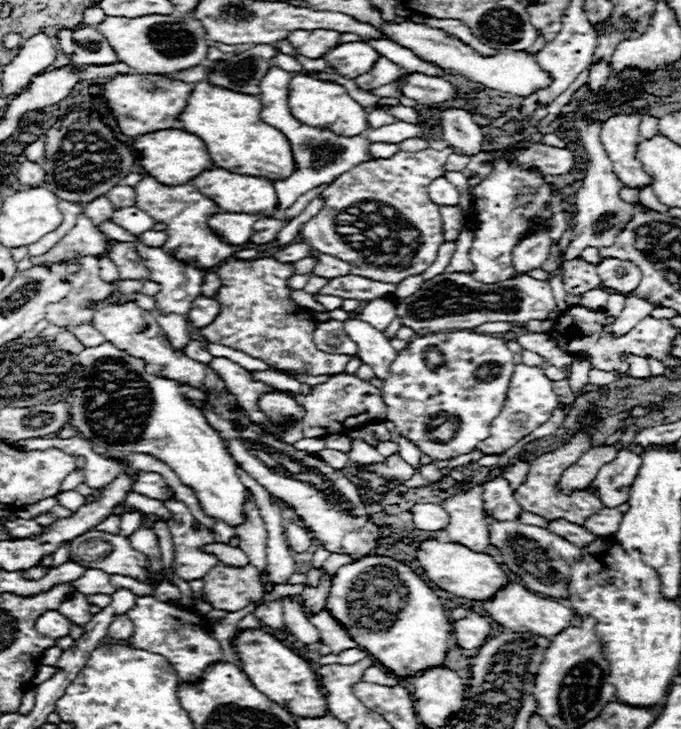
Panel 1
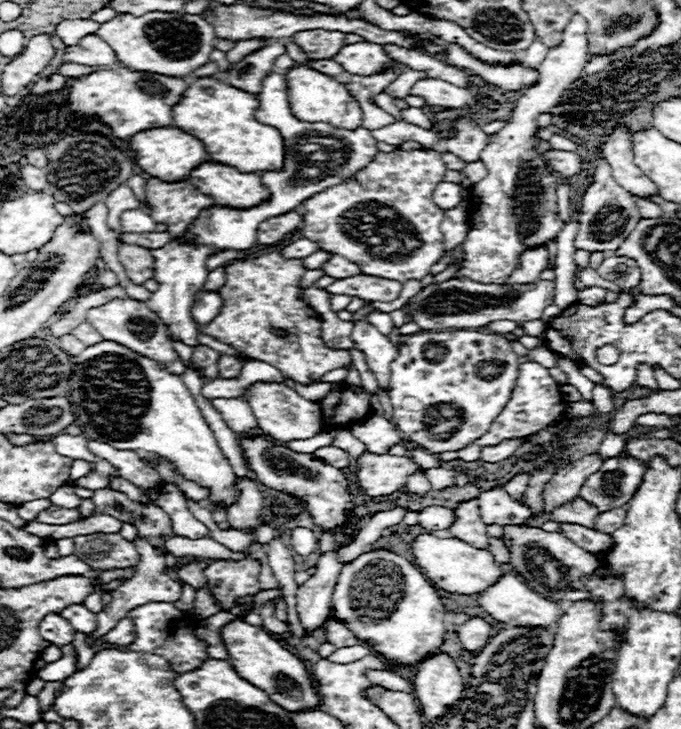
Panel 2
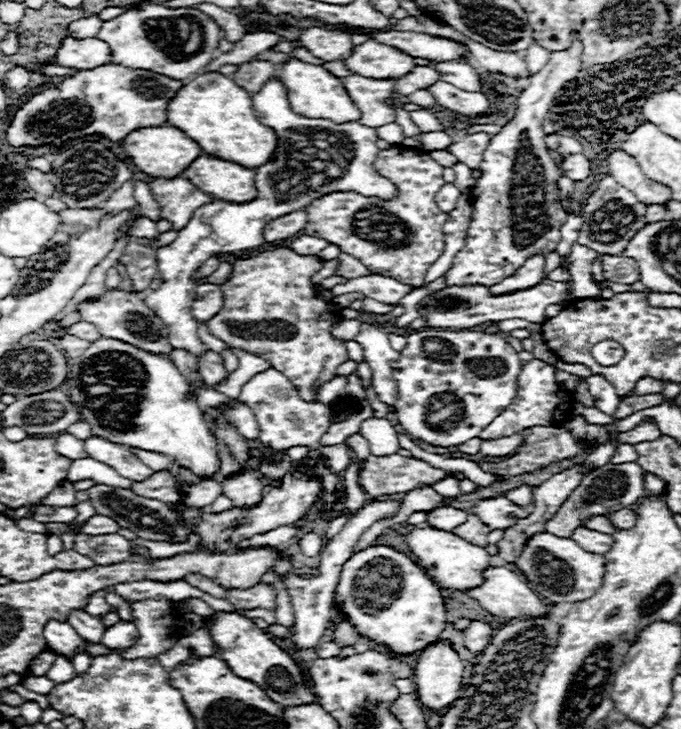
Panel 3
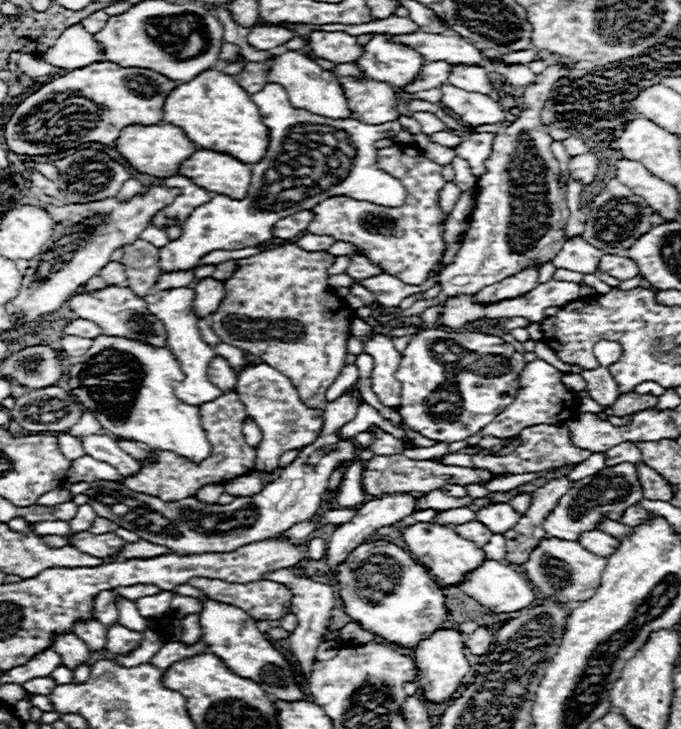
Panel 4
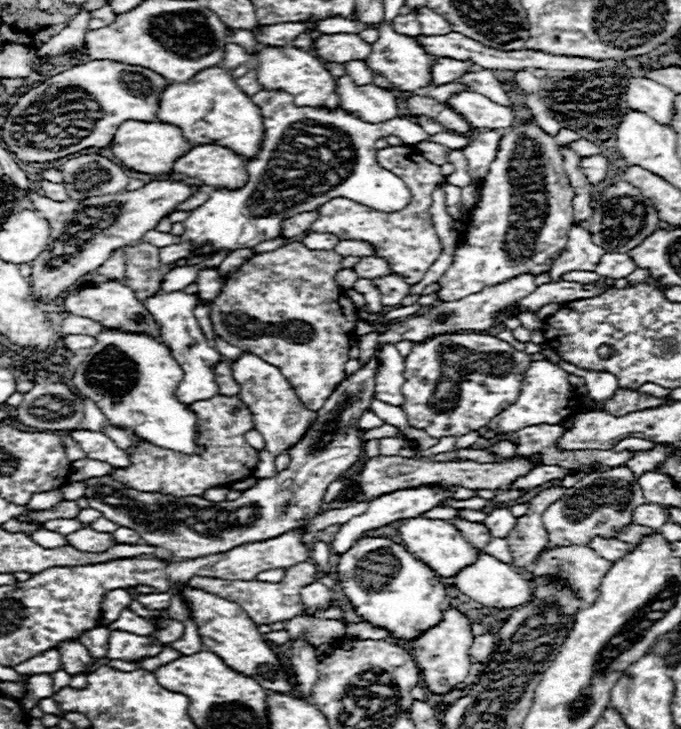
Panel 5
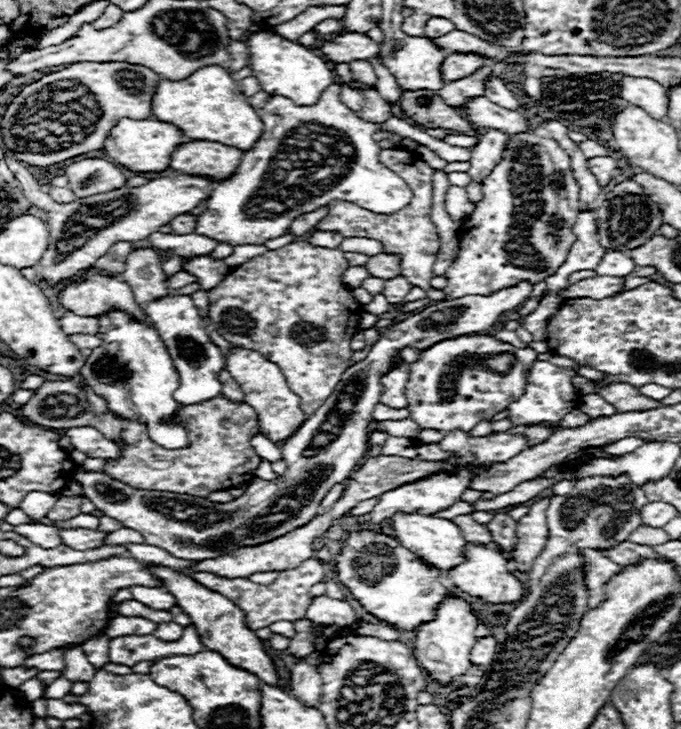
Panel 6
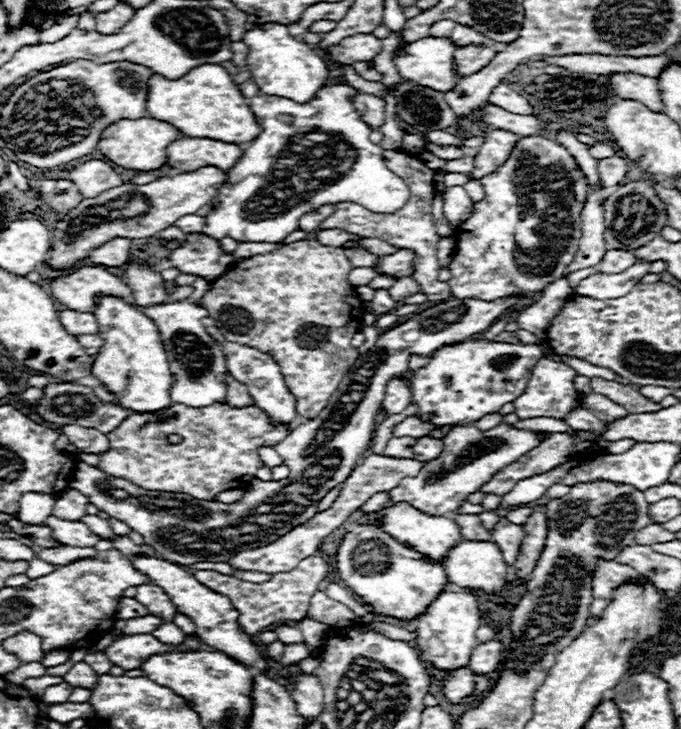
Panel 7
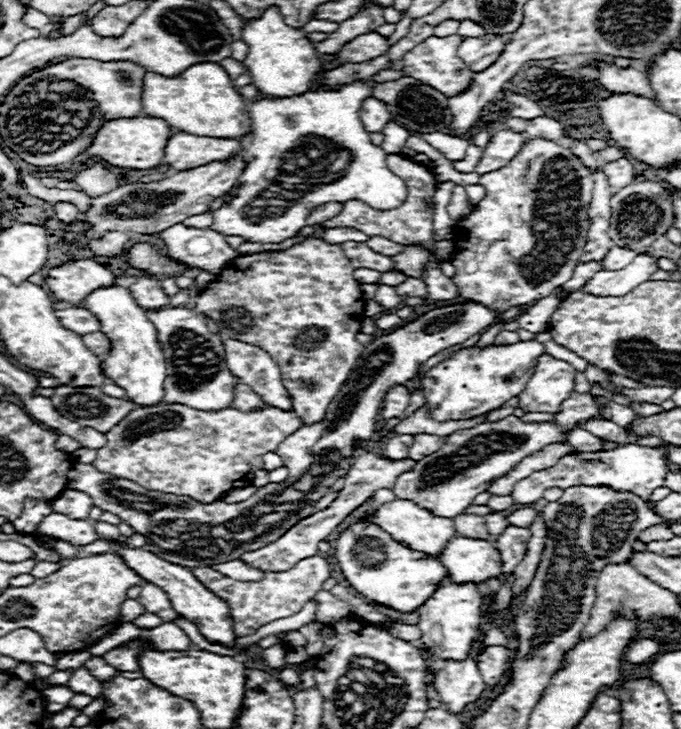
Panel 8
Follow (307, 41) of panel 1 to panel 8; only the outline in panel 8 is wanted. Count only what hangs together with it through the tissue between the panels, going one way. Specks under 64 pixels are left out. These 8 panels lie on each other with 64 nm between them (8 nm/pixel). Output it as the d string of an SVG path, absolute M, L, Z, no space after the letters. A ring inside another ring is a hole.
M378 32L362 34L360 38L352 40L344 50L340 50L336 56L342 62L366 62L368 58L378 58L388 50L388 38L380 36Z

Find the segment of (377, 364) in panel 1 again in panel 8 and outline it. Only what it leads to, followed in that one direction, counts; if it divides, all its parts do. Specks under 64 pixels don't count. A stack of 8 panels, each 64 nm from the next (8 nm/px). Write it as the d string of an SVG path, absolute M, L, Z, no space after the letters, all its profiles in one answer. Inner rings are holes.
M394 386L392 390L388 390L384 402L382 402L382 410L380 416L384 420L390 418L400 418L404 414L404 410L410 404L410 390L406 386Z

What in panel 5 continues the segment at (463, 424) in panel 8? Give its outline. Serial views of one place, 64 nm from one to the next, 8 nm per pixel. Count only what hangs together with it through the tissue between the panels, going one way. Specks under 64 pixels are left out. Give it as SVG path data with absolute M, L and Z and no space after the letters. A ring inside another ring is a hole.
M382 424L378 428L372 428L372 430L366 430L364 434L364 440L370 440L370 438L386 438L386 436L400 436L400 430L392 424Z

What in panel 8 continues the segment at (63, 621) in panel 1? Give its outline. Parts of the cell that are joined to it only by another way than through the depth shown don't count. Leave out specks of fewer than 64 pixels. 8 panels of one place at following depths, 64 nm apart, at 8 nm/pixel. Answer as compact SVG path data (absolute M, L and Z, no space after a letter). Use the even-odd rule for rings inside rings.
M80 666L78 670L74 670L72 678L66 684L74 694L86 694L90 698L98 698L102 694L102 682L98 682L96 678L92 678L92 674L88 674L88 670L84 666Z

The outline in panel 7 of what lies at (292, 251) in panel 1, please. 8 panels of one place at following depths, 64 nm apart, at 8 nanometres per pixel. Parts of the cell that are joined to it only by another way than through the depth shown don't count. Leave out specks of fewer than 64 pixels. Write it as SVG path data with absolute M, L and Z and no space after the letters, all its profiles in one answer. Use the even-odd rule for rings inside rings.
M318 230L316 240L324 246L344 246L348 240L360 240L360 236L348 234L344 230Z

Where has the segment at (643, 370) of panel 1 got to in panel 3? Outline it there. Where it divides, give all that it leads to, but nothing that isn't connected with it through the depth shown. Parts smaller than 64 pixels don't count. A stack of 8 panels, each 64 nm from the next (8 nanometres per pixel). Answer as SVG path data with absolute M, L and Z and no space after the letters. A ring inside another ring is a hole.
M642 378L636 384L636 394L660 394L662 392L662 382L654 378Z

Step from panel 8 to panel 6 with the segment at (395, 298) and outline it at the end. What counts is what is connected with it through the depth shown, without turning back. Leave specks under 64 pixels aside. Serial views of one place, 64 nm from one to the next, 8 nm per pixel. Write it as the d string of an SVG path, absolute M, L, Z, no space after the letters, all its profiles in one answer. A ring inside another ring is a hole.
M378 294L370 304L366 304L366 306L364 306L364 312L370 312L370 314L380 316L380 314L388 312L388 310L390 310L390 306L392 306L392 304L386 300L386 296L384 296L384 294Z

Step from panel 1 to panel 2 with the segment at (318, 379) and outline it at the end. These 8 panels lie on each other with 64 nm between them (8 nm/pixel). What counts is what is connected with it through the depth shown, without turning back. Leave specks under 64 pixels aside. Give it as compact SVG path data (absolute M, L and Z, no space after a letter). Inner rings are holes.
M350 365L335 369L324 375L320 380L316 380L316 382L342 382L347 377L349 367Z

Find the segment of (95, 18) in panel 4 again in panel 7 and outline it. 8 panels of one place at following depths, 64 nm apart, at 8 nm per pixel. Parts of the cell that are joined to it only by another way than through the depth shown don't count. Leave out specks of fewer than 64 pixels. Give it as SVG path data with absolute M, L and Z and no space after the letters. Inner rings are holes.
M118 4L108 12L100 12L96 18L96 32L100 34L114 34L122 30L122 26L136 14L136 8L130 4Z

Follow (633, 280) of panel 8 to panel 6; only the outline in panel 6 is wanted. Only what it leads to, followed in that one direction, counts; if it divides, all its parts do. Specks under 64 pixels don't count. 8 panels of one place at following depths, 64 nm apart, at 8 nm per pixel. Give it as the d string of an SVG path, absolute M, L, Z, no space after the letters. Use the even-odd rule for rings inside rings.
M596 276L596 278L586 278L578 284L568 286L568 290L564 290L564 298L608 298L614 294L624 292L624 276Z

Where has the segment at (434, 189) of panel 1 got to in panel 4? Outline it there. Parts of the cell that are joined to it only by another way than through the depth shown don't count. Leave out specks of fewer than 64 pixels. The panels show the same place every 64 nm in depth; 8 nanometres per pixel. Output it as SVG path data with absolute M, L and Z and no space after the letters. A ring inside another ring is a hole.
M446 182L446 186L438 194L438 204L440 204L442 212L450 214L452 208L454 208L454 204L458 202L458 198L460 198L460 188L454 186L452 182Z

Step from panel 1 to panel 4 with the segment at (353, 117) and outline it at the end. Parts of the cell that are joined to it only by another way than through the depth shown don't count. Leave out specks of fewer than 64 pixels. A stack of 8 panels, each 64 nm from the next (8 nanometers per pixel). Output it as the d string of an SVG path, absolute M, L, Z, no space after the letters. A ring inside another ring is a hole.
M288 50L280 56L274 56L268 62L266 82L284 86L288 90L288 96L290 96L290 102L294 108L304 108L304 110L310 110L312 114L324 114L328 118L352 116L352 112L348 110L348 104L346 104L346 98L344 98L344 92L340 88L338 78L298 50Z

